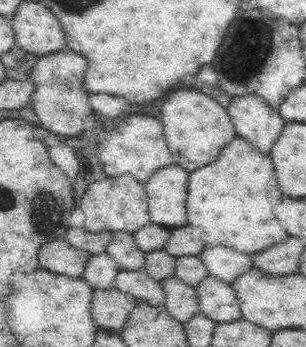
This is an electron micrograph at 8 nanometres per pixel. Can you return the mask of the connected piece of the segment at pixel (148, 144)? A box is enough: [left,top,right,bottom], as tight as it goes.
[97,115,172,182]

